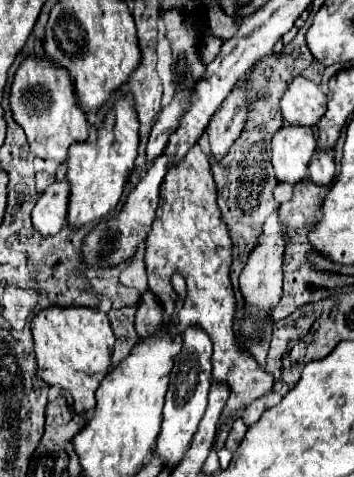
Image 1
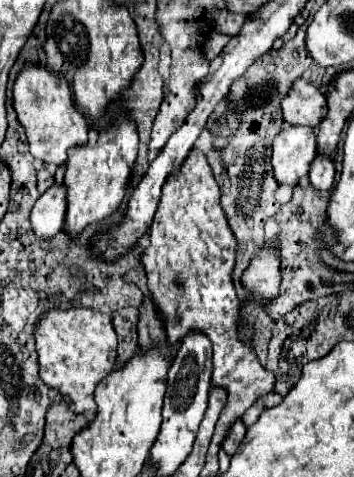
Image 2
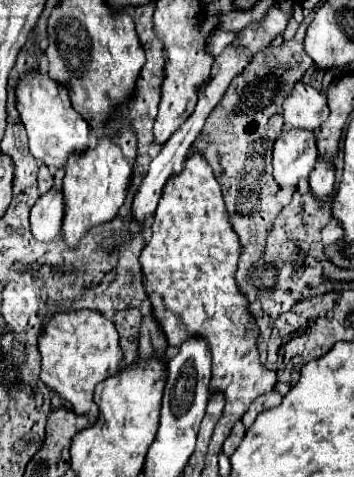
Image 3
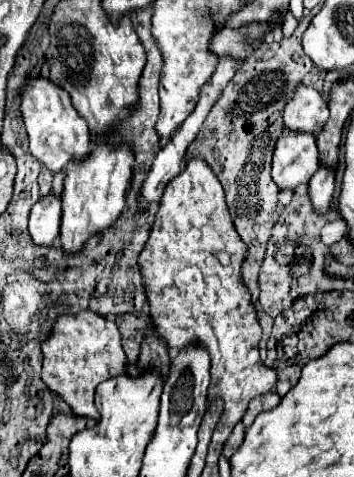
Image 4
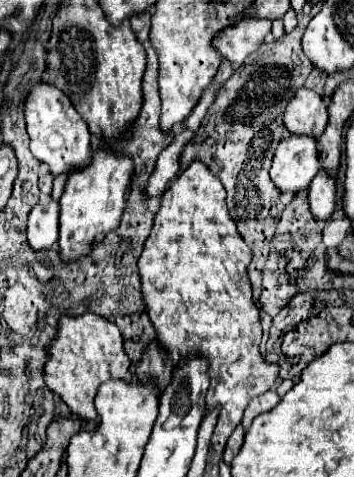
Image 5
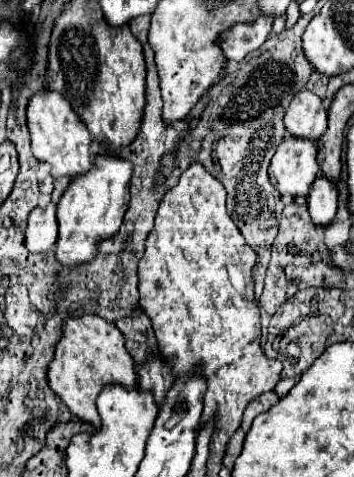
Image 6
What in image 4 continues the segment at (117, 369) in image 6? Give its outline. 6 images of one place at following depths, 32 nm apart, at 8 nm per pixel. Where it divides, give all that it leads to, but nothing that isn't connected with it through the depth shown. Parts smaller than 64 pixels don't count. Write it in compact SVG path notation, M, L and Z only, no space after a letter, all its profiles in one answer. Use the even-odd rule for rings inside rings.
M82 310L78 314L62 314L56 318L56 322L50 328L50 336L42 342L42 354L44 354L44 364L42 364L42 382L56 394L62 396L64 402L70 404L72 412L78 416L86 416L92 420L98 420L98 410L94 406L94 390L100 382L120 376L126 372L126 356L120 344L120 332L114 324L114 320L104 318L92 310Z

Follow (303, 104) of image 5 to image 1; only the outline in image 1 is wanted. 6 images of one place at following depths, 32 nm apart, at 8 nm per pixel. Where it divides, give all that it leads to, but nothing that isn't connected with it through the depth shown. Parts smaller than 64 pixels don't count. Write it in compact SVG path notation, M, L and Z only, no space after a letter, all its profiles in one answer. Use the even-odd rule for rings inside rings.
M296 76L284 92L280 106L288 124L314 126L326 112L326 94L312 80Z

